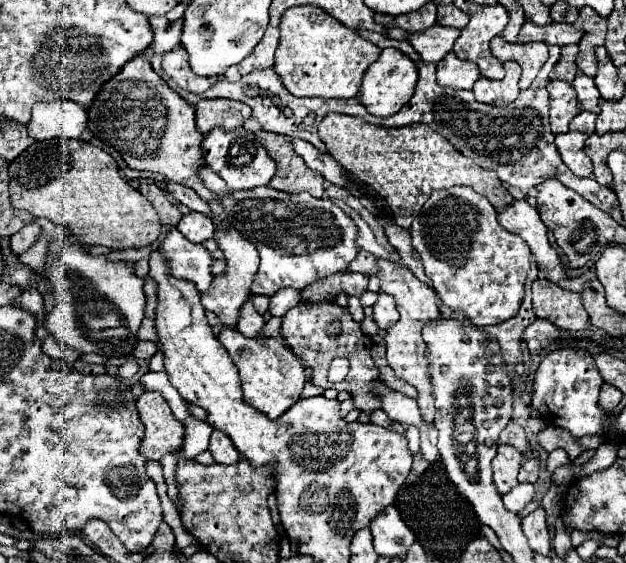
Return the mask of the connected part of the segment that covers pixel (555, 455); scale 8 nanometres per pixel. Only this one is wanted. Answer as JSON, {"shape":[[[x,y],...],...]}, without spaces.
{"shape":[[[553,450],[553,452],[549,454],[549,458],[547,458],[547,470],[553,474],[557,466],[567,464],[567,462],[569,462],[569,456],[567,456],[565,450]]]}

